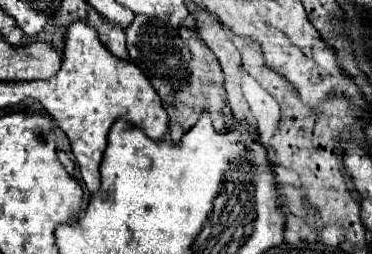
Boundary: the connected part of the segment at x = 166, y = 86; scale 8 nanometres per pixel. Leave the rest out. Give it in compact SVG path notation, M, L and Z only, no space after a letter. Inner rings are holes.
M135 16L131 26L125 28L129 58L149 78L157 90L163 108L169 114L169 138L177 144L181 136L197 122L203 112L211 114L217 130L225 130L225 88L223 72L215 54L205 46L193 28L181 26L177 32L165 20L149 20L147 16Z

